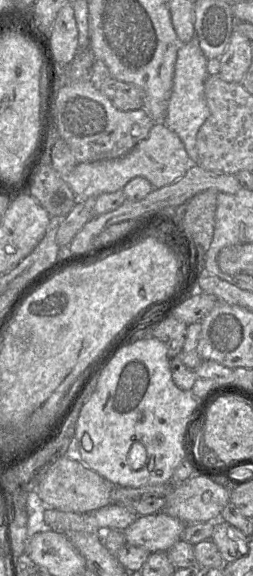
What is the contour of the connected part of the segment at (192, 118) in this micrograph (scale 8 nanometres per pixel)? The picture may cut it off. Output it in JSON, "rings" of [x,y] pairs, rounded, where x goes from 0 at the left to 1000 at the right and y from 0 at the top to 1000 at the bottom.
{"rings":[[[775,57],[747,73],[708,78],[684,128],[676,168],[648,207],[656,219],[688,227],[715,241],[755,276],[755,285],[775,285],[783,274],[775,255],[779,229],[830,200],[806,160],[806,142],[822,132],[814,122],[818,104],[791,83]]]}

